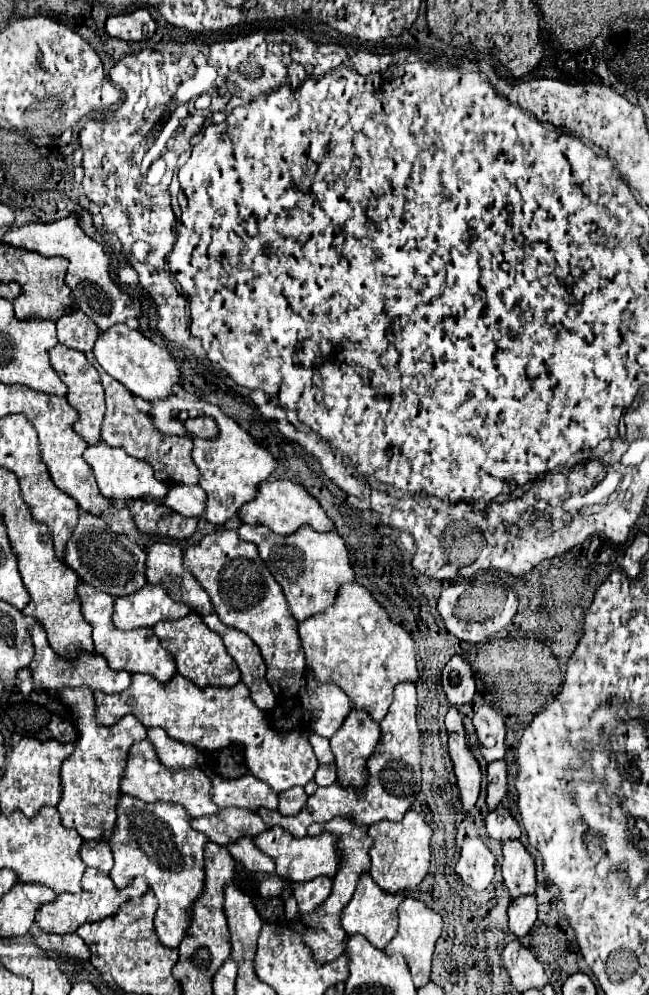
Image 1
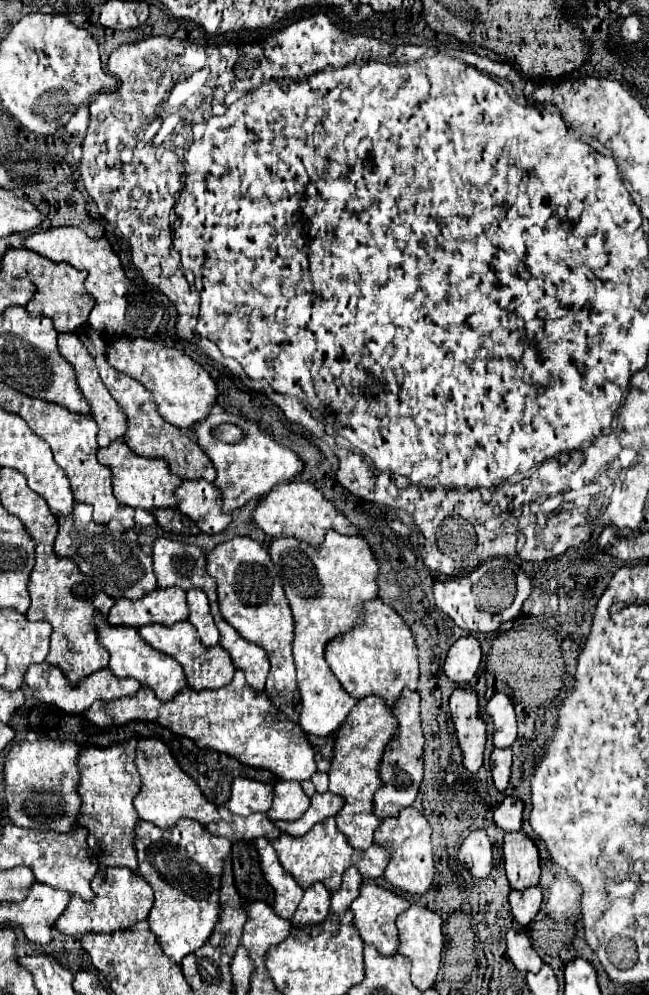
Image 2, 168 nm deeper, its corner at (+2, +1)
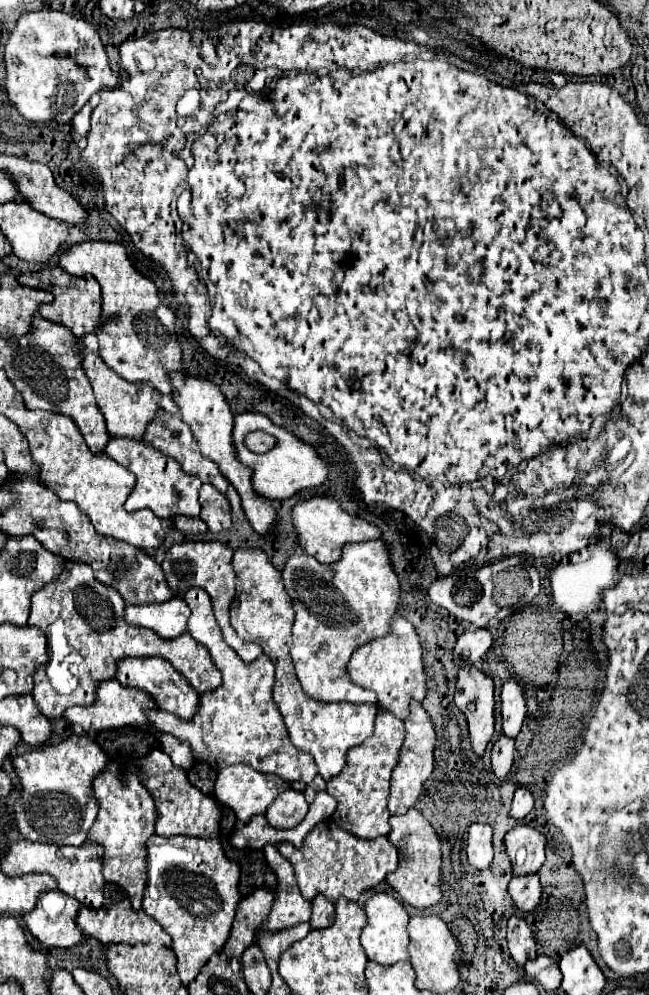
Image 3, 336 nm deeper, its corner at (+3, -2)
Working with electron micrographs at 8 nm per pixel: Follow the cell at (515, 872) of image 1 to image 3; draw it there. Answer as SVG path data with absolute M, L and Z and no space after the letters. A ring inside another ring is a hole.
M516 825L512 831L506 833L506 851L512 859L514 875L532 875L544 863L544 849L546 837L538 829L530 825Z

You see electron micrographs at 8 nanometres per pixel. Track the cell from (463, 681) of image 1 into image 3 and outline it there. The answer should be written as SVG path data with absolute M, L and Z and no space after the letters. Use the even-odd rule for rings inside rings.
M488 629L466 631L464 635L458 637L456 655L466 657L468 663L478 663L482 659L482 655L490 649L490 645L492 645L492 635Z

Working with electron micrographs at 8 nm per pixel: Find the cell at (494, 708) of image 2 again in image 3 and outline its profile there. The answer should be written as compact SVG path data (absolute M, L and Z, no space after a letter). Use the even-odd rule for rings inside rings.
M508 679L502 685L500 701L502 701L502 731L508 737L516 737L526 717L524 687L516 679Z

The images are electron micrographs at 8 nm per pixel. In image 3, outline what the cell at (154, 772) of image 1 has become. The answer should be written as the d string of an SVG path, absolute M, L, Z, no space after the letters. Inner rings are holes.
M172 767L170 771L160 771L156 775L140 775L142 785L148 789L156 803L158 821L156 821L156 835L160 837L174 837L174 835L188 835L200 839L214 839L220 835L220 817L222 809L210 795L204 795L198 787L188 781L186 771Z

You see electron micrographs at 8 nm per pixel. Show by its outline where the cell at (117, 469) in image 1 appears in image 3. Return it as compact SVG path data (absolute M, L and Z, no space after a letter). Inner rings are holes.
M114 437L106 445L106 455L136 475L136 487L132 489L130 497L124 503L126 511L152 509L154 515L160 519L168 519L174 515L198 515L200 513L202 507L198 501L198 491L200 491L202 481L196 475L184 473L178 461L174 461L174 457L158 453L158 449L154 449L152 445L138 441L138 439L128 439L128 437Z

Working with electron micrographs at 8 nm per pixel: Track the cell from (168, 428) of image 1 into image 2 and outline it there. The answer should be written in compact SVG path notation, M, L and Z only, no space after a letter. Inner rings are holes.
M227 412L209 414L209 418L203 418L201 422L197 422L197 426L193 426L193 430L189 430L189 432L197 438L197 444L211 458L211 462L217 470L217 478L213 484L223 494L223 512L225 514L241 508L243 504L247 504L253 498L265 496L275 484L291 480L303 468L303 462L297 458L297 454L293 450L289 450L283 444L277 444L271 436L263 434L257 424L253 424L241 416L235 416L235 414L227 414ZM223 422L239 426L243 430L243 438L235 444L219 442L211 434L211 430L213 430L213 426L219 426Z

